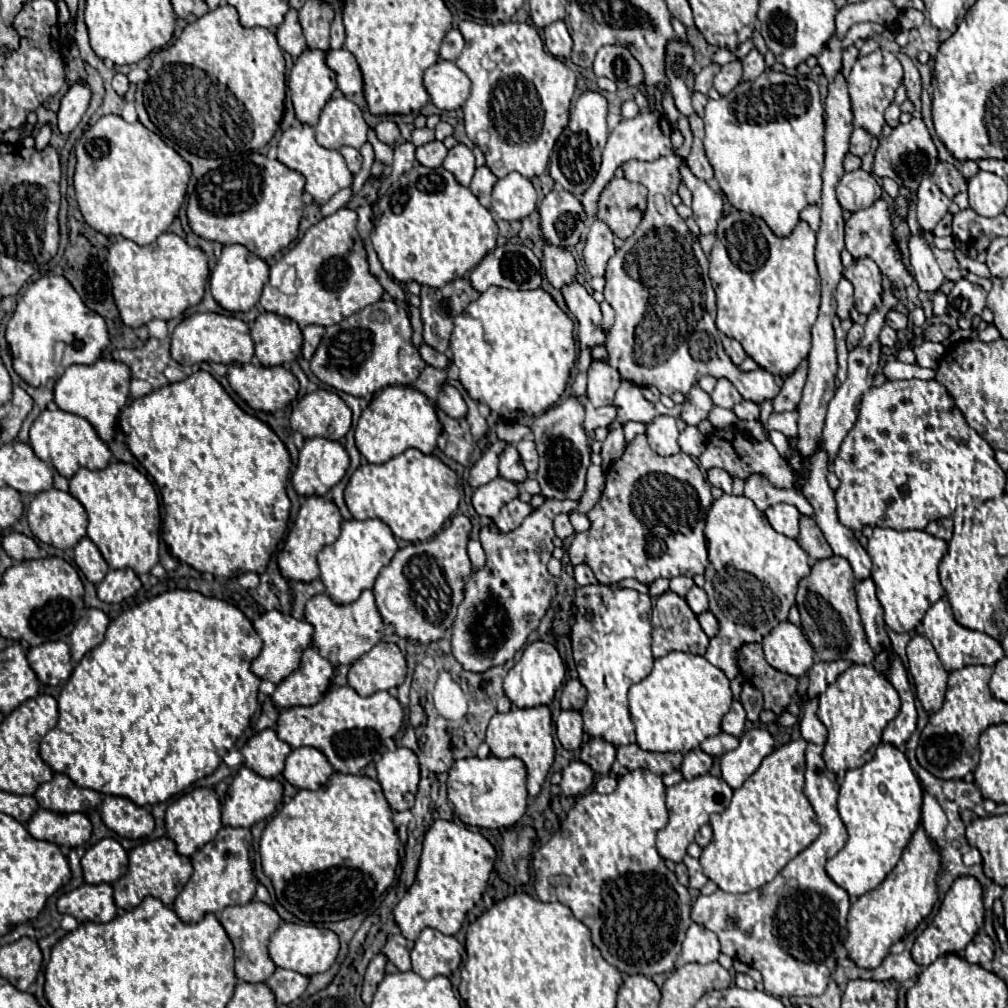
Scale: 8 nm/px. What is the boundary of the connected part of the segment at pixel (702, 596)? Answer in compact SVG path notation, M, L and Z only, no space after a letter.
M693 585L693 587L689 589L689 593L685 595L685 599L687 599L689 607L691 607L697 615L703 613L703 611L707 611L707 593L705 593L701 587Z

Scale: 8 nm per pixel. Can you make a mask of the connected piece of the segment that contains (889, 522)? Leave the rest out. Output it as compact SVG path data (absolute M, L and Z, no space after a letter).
M911 379L911 381L887 381L881 387L871 387L865 395L863 401L859 405L859 417L853 425L853 429L847 433L847 437L843 439L837 457L833 459L833 473L837 475L839 489L835 491L835 503L837 503L837 519L849 527L851 531L855 529L863 529L863 527L891 527L897 531L905 531L905 529L925 529L929 521L941 519L941 517L949 517L955 511L955 499L959 499L961 493L971 495L973 501L987 501L993 497L999 497L1005 493L1005 473L1003 469L997 465L995 461L995 451L989 447L987 441L983 441L975 429L971 429L963 417L963 413L955 407L955 403L951 401L951 395L947 393L947 389L943 389L943 385L939 385L935 379L933 381L921 381L921 379Z

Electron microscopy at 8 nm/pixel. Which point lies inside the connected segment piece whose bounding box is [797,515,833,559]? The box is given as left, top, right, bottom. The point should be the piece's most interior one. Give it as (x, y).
(811, 539)

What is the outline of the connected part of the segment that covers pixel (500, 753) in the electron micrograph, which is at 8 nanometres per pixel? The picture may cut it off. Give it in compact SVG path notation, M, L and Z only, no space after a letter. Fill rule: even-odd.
M537 705L529 709L511 707L507 713L497 713L487 727L487 745L495 757L519 757L527 765L527 789L535 797L545 781L554 761L553 719L547 705Z

